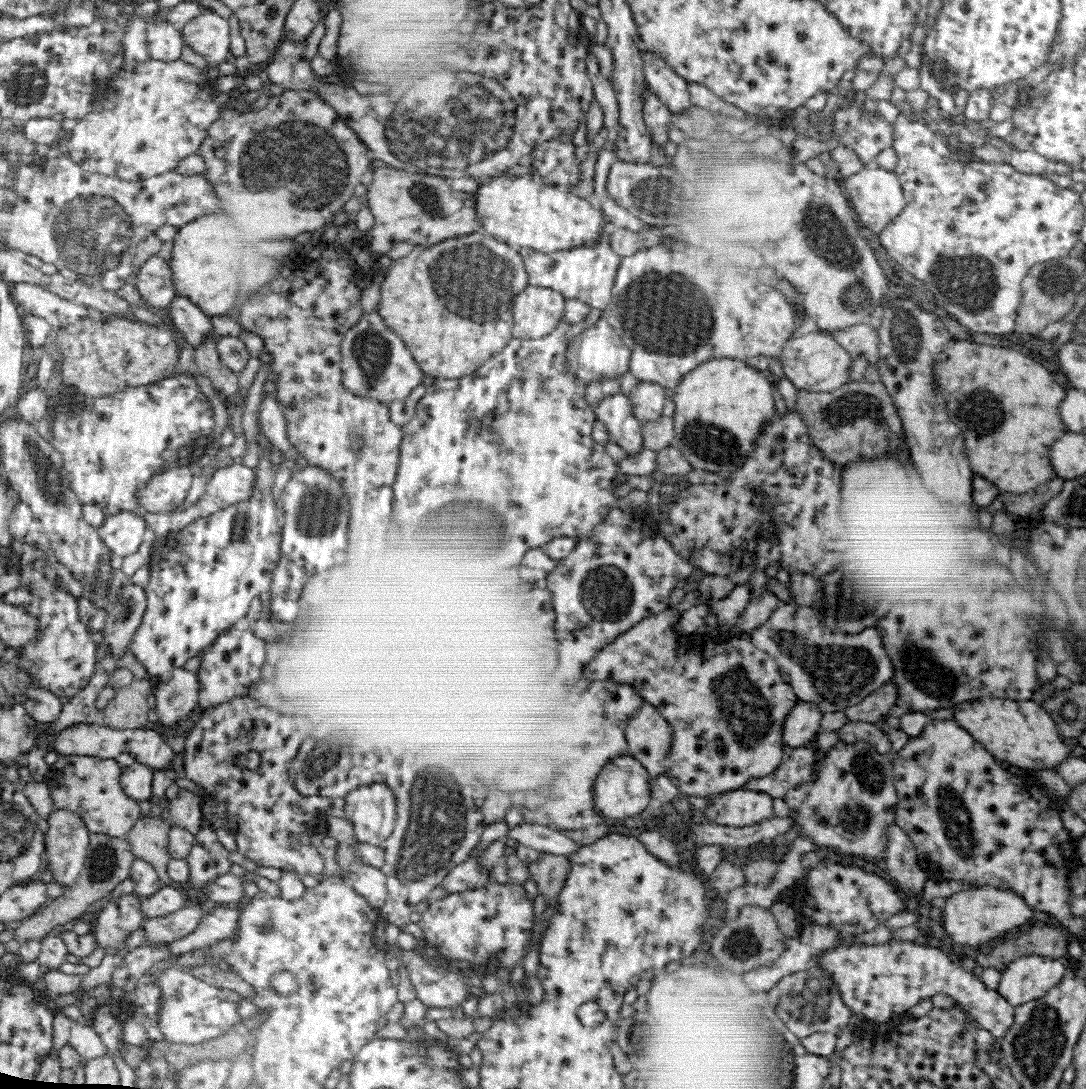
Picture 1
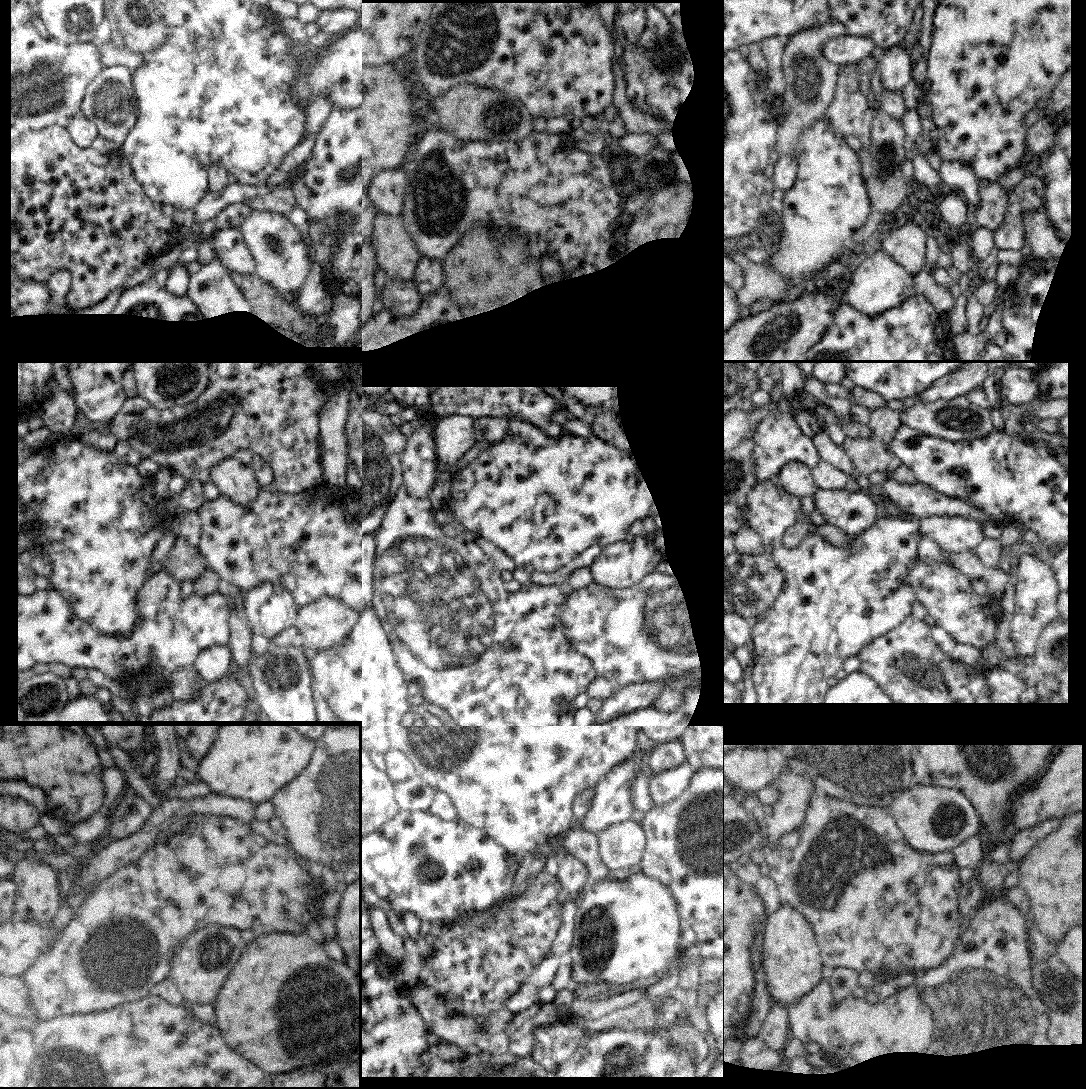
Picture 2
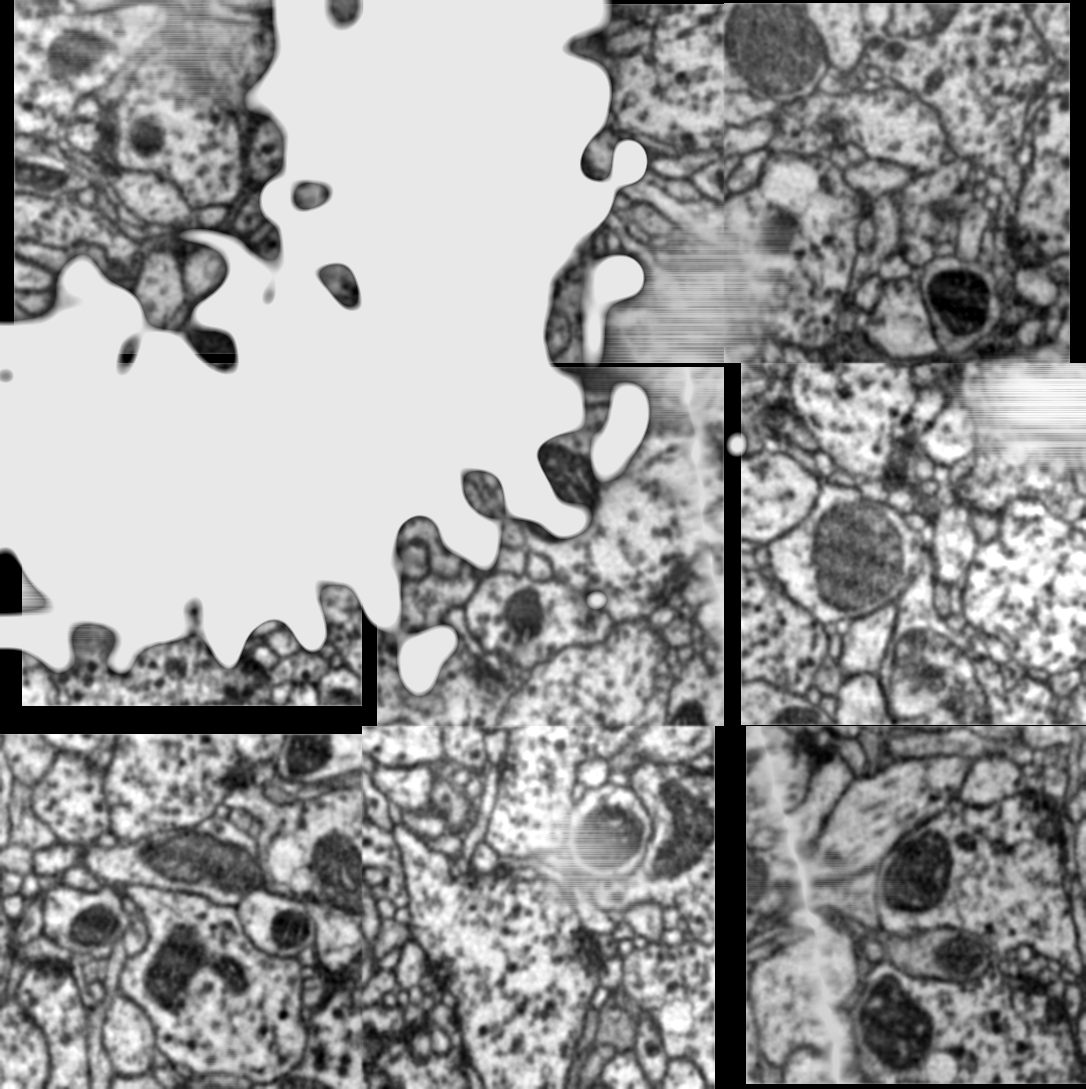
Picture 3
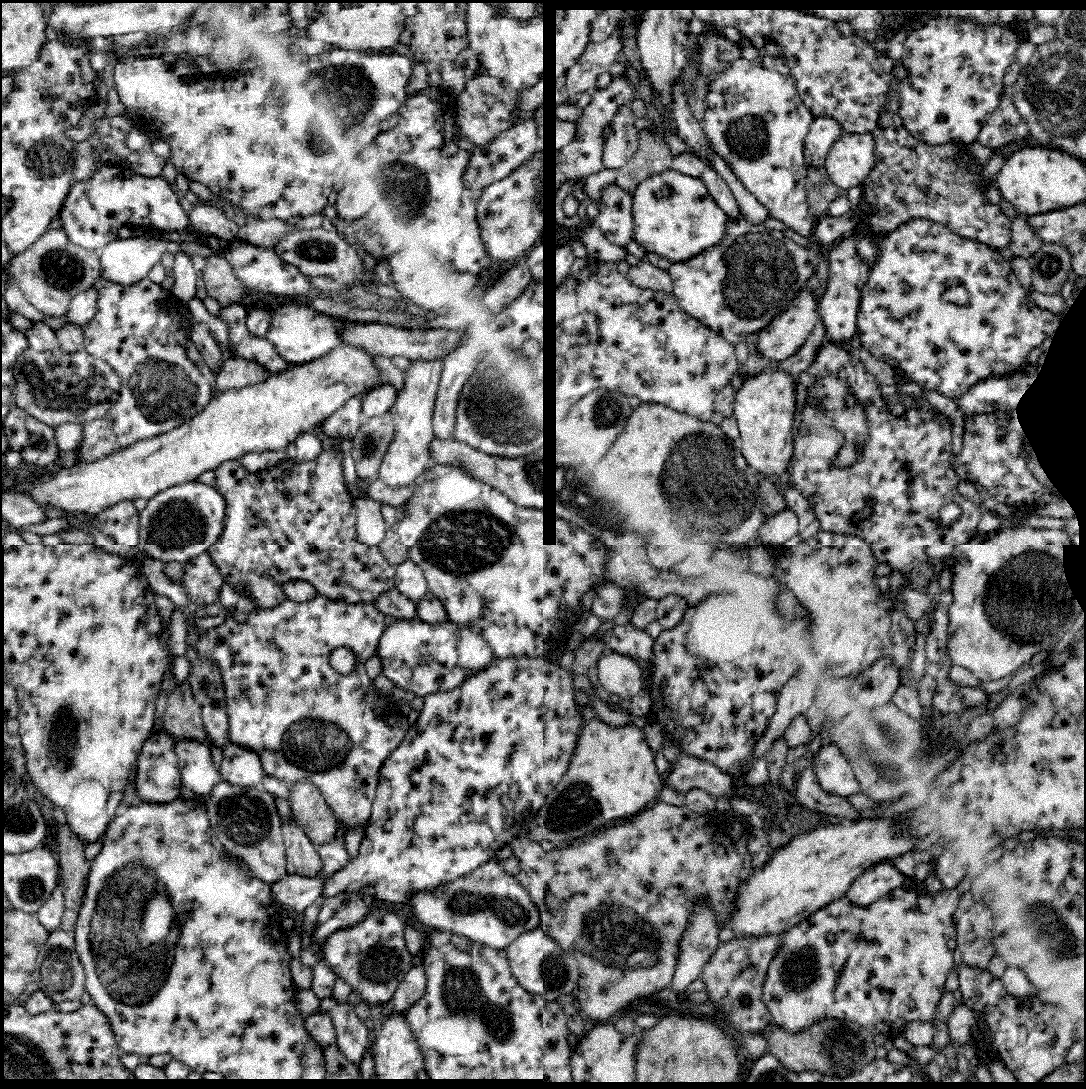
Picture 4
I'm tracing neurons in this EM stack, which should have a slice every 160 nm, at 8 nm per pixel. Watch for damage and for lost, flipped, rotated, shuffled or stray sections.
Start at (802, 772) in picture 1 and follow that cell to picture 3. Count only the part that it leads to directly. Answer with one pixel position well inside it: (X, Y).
(35, 834)

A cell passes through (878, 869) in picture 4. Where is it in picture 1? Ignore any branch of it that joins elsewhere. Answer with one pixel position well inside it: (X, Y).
(879, 196)

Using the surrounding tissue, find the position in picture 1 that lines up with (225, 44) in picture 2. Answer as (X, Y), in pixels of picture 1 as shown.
(783, 884)

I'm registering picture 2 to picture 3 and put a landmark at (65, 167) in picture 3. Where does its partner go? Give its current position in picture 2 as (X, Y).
(999, 417)

